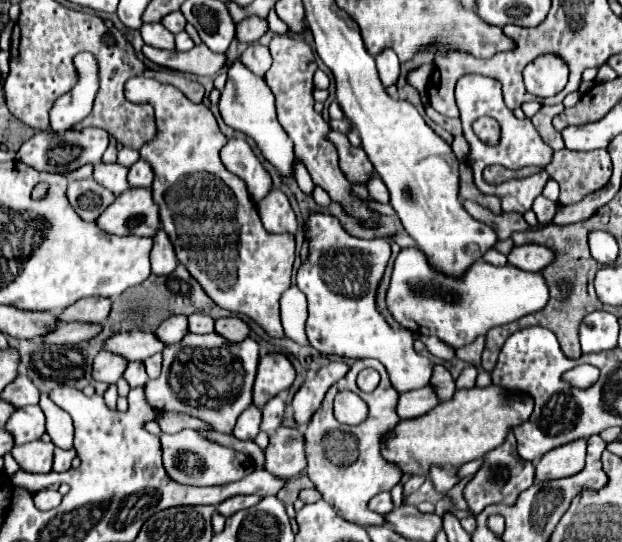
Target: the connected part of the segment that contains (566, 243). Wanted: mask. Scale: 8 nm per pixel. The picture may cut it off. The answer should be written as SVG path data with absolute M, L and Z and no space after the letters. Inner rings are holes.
M546 224L544 228L534 228L530 232L514 232L512 234L512 240L514 244L528 244L528 242L536 242L540 246L546 246L546 248L552 248L552 252L556 252L556 260L552 262L548 267L540 270L544 280L548 280L550 298L548 304L540 310L540 312L534 312L534 314L528 314L516 322L505 324L492 328L488 332L488 340L486 340L486 348L484 348L484 354L482 354L482 368L484 370L492 370L494 364L496 364L496 356L504 344L504 340L514 334L516 330L522 330L522 328L530 328L531 326L542 326L552 330L560 342L560 348L562 352L568 356L568 358L578 358L582 352L580 352L580 344L578 344L578 326L582 322L582 318L588 314L588 312L594 312L594 310L606 310L602 308L600 300L596 298L594 294L594 274L602 268L600 262L596 262L592 256L590 256L590 246L588 246L588 234L594 232L594 230L566 230L566 226L556 226L556 224ZM562 282L572 282L572 294L568 298L562 299L558 285Z

